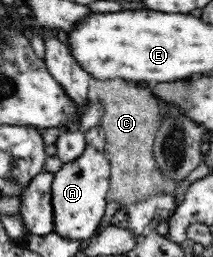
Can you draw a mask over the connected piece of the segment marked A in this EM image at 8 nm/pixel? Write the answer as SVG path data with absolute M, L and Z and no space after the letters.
M101 126L85 133L87 147L83 155L71 163L64 163L59 171L54 173L51 187L52 204L54 208L54 232L61 237L83 241L91 239L101 229L101 220L107 207L109 193L109 159L106 157L106 134Z

